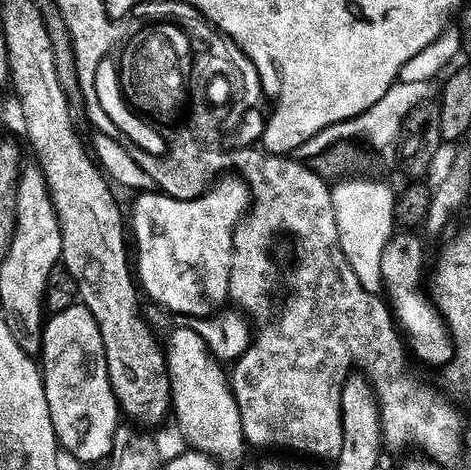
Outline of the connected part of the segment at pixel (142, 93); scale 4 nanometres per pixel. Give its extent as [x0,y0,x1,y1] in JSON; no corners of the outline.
[120,24,193,118]

